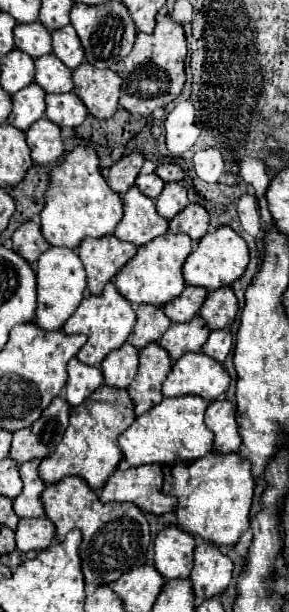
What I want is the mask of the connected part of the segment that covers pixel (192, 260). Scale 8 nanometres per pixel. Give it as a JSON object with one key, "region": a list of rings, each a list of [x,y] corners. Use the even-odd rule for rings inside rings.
{"region":[[[223,225],[217,227],[215,231],[207,233],[195,247],[195,251],[187,257],[185,265],[183,265],[183,279],[189,285],[197,285],[197,287],[205,287],[205,289],[219,289],[225,285],[231,285],[233,281],[237,281],[243,271],[247,269],[249,263],[249,249],[245,239],[235,233],[231,227]]]}

